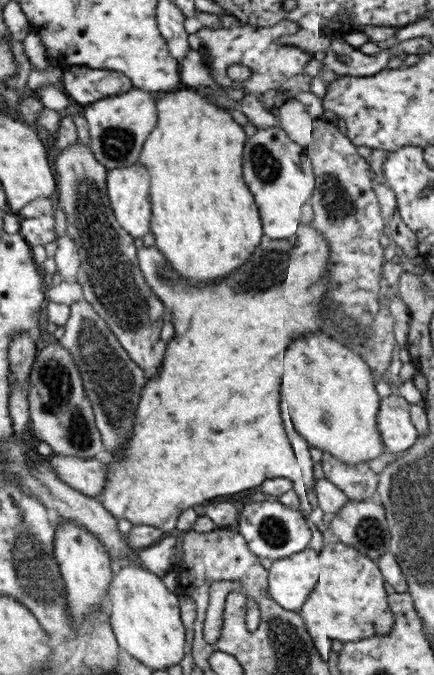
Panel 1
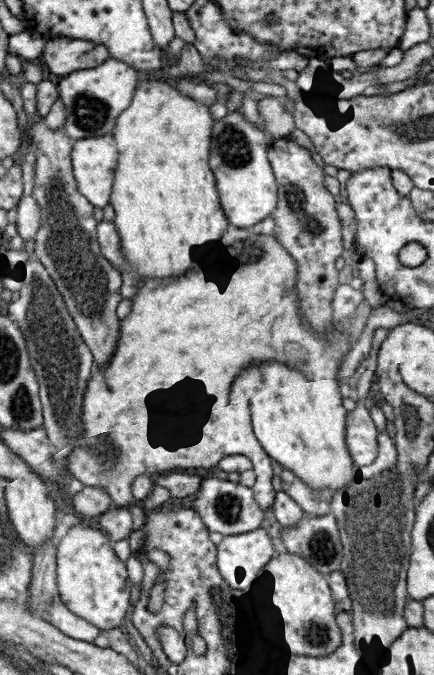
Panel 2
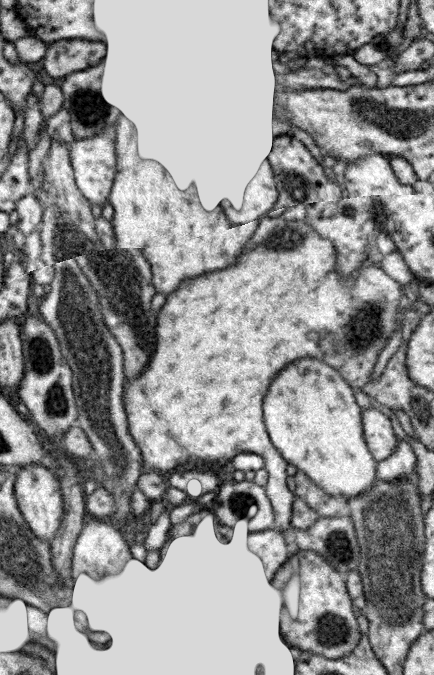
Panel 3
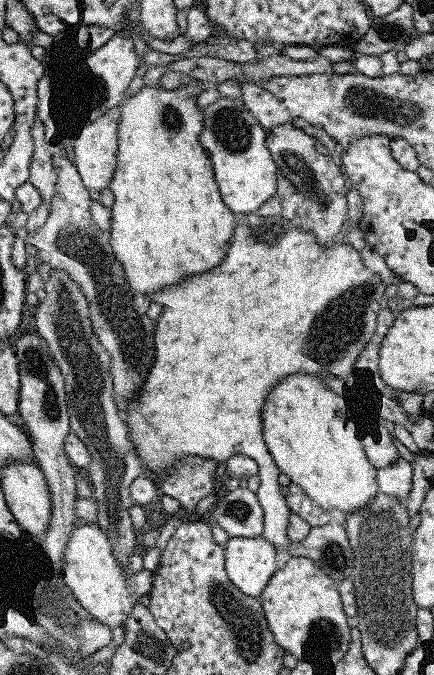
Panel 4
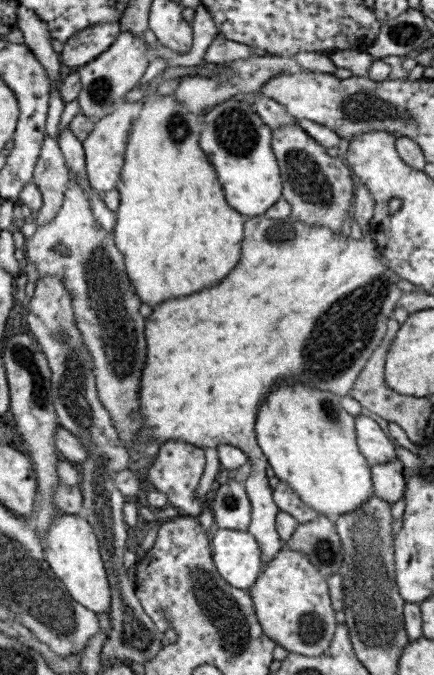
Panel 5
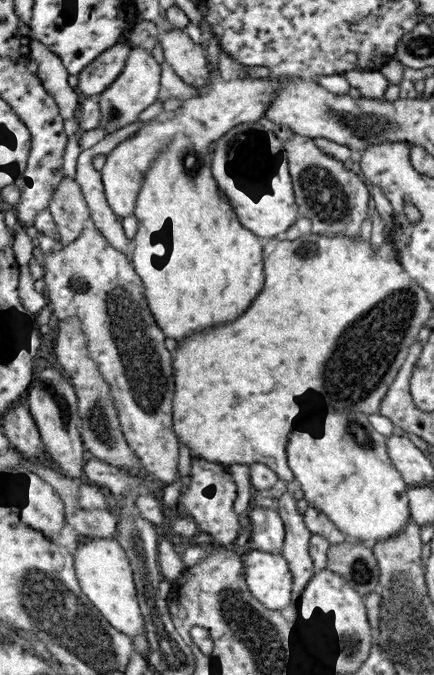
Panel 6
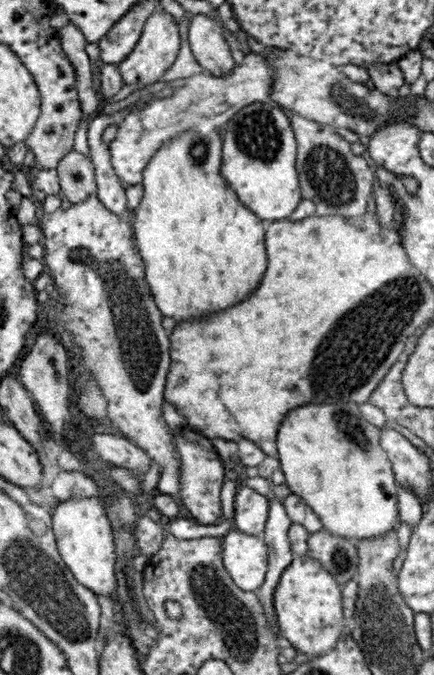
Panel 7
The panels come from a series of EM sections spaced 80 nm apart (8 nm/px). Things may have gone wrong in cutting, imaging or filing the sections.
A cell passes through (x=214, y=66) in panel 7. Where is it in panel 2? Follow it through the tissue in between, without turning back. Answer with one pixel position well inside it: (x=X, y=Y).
(x=159, y=16)

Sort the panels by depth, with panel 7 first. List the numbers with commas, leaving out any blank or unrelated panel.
7, 6, 5, 4, 3, 2, 1

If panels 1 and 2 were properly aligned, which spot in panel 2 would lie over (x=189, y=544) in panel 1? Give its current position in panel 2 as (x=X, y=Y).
(x=145, y=515)

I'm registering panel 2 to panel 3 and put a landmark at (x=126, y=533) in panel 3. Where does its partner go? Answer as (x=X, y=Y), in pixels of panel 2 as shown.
(x=108, y=529)

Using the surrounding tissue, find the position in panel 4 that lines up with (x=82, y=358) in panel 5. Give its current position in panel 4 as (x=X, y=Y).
(x=91, y=363)

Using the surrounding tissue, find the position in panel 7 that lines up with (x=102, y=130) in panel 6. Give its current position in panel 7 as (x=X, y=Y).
(x=117, y=101)

